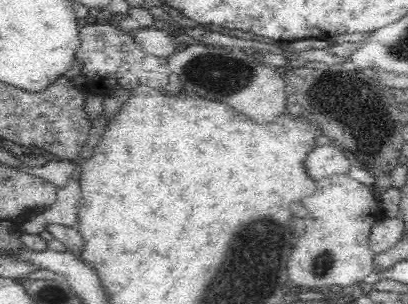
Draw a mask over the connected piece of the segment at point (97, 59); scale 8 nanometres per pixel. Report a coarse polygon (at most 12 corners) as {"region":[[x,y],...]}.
{"region":[[81,23],[81,75],[181,91],[168,60],[121,27]]}

